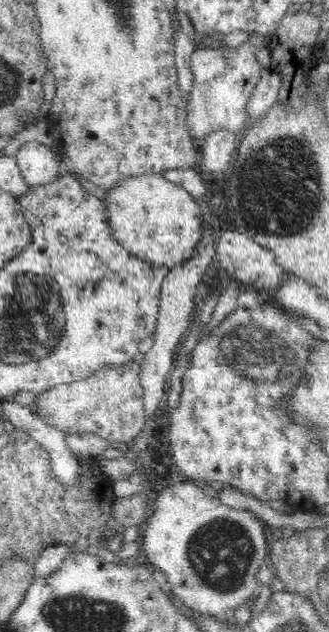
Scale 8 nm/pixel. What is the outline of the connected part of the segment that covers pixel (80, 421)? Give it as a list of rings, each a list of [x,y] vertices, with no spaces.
[[[135,360],[129,361],[122,367],[105,366],[83,380],[70,385],[55,385],[50,392],[39,394],[30,409],[45,421],[47,425],[57,427],[65,436],[76,434],[82,436],[88,433],[97,435],[107,443],[116,442],[126,444],[133,442],[134,438],[145,428],[144,415],[144,388],[140,381],[141,365]]]

